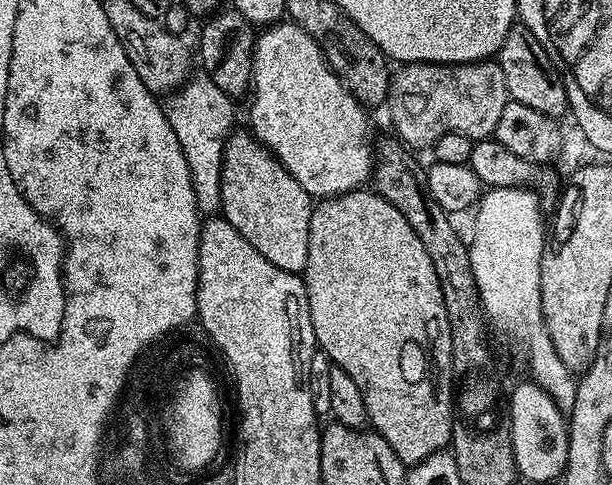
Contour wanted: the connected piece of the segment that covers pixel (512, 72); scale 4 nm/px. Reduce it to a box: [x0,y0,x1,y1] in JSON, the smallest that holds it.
[499,29,569,120]

